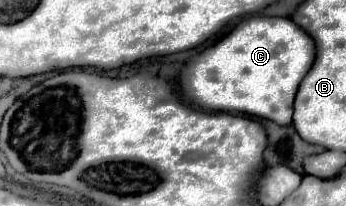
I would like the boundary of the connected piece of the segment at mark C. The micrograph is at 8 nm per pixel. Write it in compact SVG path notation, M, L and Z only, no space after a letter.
M248 16L222 40L186 60L178 82L182 94L198 108L248 114L288 126L292 122L292 104L298 84L310 70L312 62L312 38L290 18Z

